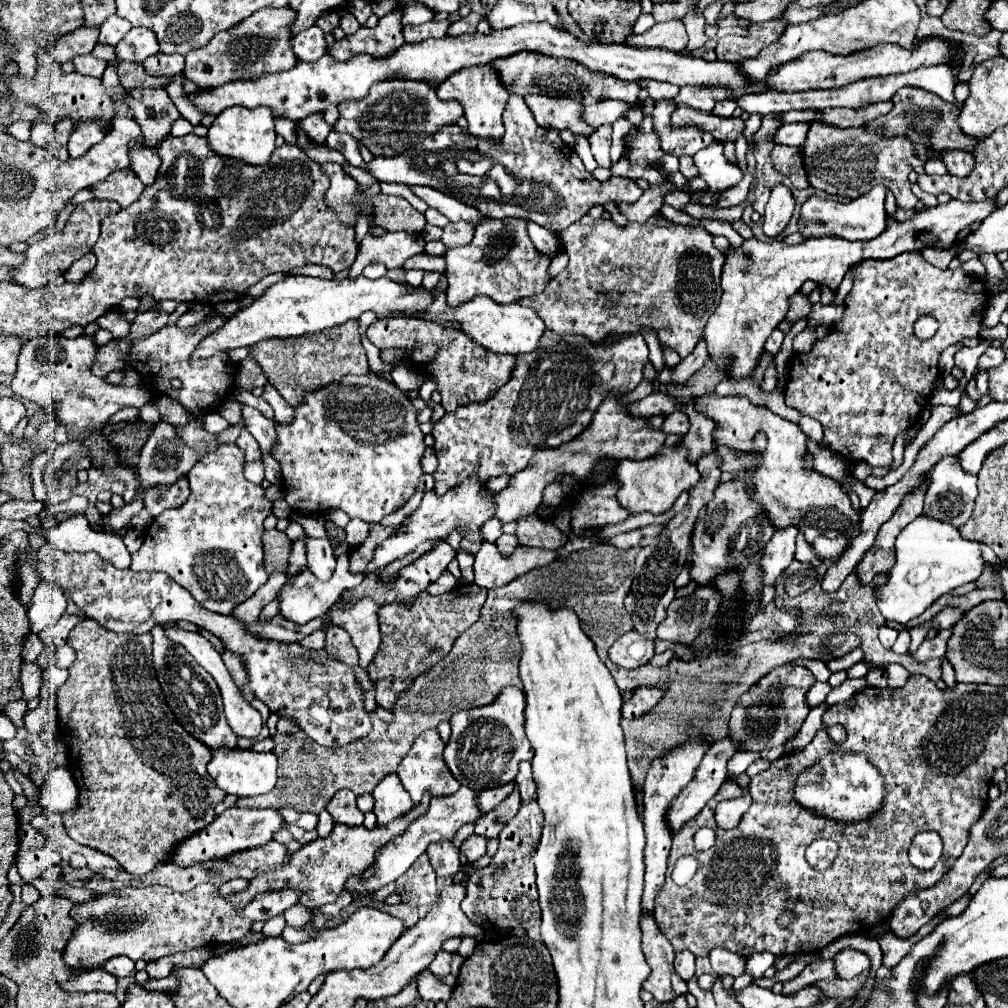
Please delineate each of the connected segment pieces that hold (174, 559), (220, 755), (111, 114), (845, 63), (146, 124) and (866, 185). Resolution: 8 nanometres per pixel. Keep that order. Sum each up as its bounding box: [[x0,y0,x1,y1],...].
[[132,443,272,615],[208,749,278,797],[4,51,116,123],[766,39,952,93],[124,89,180,145],[800,121,928,209]]

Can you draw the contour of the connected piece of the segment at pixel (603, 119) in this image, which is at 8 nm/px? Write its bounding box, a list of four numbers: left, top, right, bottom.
[584,99,644,127]

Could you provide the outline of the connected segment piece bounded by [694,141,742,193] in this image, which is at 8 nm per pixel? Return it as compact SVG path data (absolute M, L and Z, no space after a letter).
M714 141L714 145L708 145L706 149L698 151L694 155L696 167L700 169L700 177L708 183L710 191L726 191L742 181L740 167L734 167L724 157L724 145Z

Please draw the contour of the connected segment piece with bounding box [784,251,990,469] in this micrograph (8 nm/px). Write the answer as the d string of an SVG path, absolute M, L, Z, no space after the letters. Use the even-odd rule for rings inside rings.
M912 251L912 253L904 253L900 257L894 257L892 261L876 261L876 259L866 259L866 261L858 261L850 267L854 271L854 283L852 283L852 289L850 293L846 295L846 311L844 311L844 319L840 323L836 323L830 333L816 341L814 347L808 351L808 353L796 353L792 359L790 359L790 373L788 373L788 379L786 379L786 389L784 389L784 399L786 399L786 405L800 411L802 415L808 415L808 417L814 417L822 423L824 427L824 447L828 447L832 453L838 453L840 457L844 457L846 461L850 463L868 463L872 469L874 467L888 467L892 465L892 443L894 443L894 437L900 433L900 431L906 431L910 429L912 425L916 425L918 421L918 415L920 411L928 405L930 397L932 397L932 391L934 391L934 385L936 385L936 377L940 375L938 371L938 359L942 355L942 351L950 345L956 345L960 343L964 337L978 337L978 331L980 331L980 321L982 321L982 315L984 315L984 307L988 305L990 301L990 291L986 287L986 283L982 279L974 279L974 277L968 277L962 269L938 269L934 265L930 265L920 251ZM922 315L932 315L936 321L938 321L938 331L934 333L932 339L916 339L914 335L914 323L918 317Z

